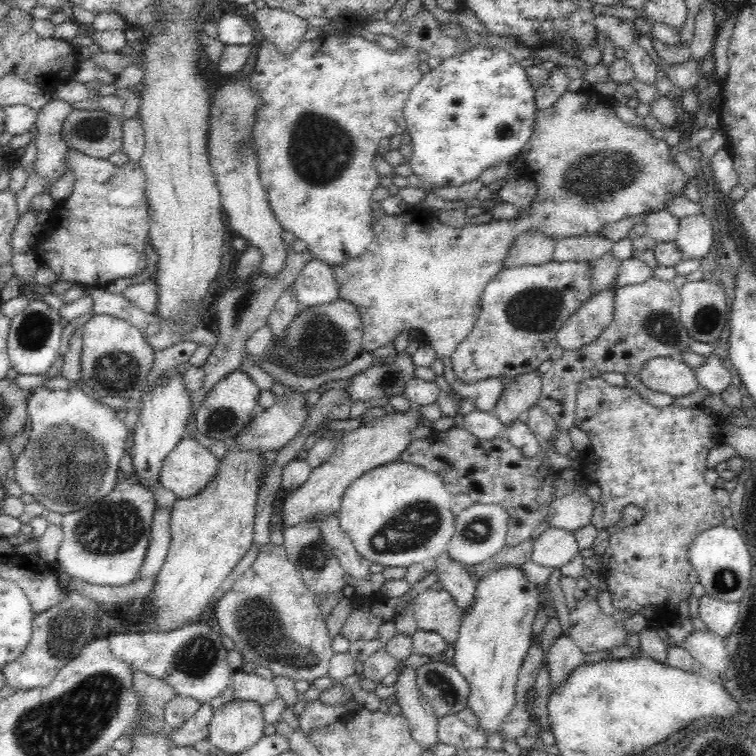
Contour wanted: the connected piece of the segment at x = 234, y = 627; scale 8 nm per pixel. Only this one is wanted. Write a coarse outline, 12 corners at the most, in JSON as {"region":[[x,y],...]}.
{"region":[[283,545],[215,606],[243,662],[328,675],[327,617]]}

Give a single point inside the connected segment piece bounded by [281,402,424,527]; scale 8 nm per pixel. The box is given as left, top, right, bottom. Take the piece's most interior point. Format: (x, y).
(382, 441)

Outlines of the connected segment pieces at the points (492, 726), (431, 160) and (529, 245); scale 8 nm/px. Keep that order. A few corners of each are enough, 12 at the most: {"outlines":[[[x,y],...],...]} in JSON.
{"outlines":[[[518,565],[476,580],[454,666],[475,728],[516,704],[538,585]],[[475,46],[408,95],[408,162],[428,187],[512,163],[534,89]],[[528,229],[514,239],[503,268],[550,262],[554,237]]]}

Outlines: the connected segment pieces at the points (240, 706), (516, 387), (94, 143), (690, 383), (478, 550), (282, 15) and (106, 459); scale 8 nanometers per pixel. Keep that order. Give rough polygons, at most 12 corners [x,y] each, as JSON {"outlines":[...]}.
{"outlines":[[[229,700],[213,710],[208,741],[232,755],[264,732],[262,709]],[[538,369],[510,377],[492,413],[510,426],[541,395]],[[71,109],[65,146],[108,159],[123,148],[122,122],[104,109]],[[662,356],[638,375],[650,390],[676,399],[699,386],[694,368]],[[472,502],[455,516],[449,556],[482,564],[505,545],[508,515]],[[278,8],[254,14],[260,32],[284,55],[304,41],[307,20]],[[73,386],[29,394],[16,482],[68,514],[115,488],[129,430]]]}

